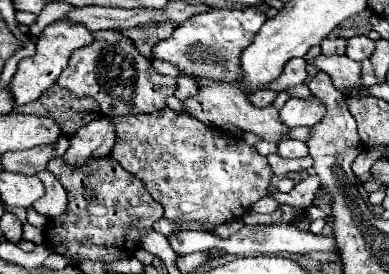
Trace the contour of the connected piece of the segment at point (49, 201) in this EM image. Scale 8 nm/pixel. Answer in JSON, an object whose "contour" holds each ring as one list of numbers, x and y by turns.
{"contour":[[55,177,53,183,43,183,45,185,45,195,35,201,32,205,33,209,39,213,39,215,45,215,45,217,57,217,61,213,67,211,67,197,65,197,65,189,63,185,59,183,59,179]]}

